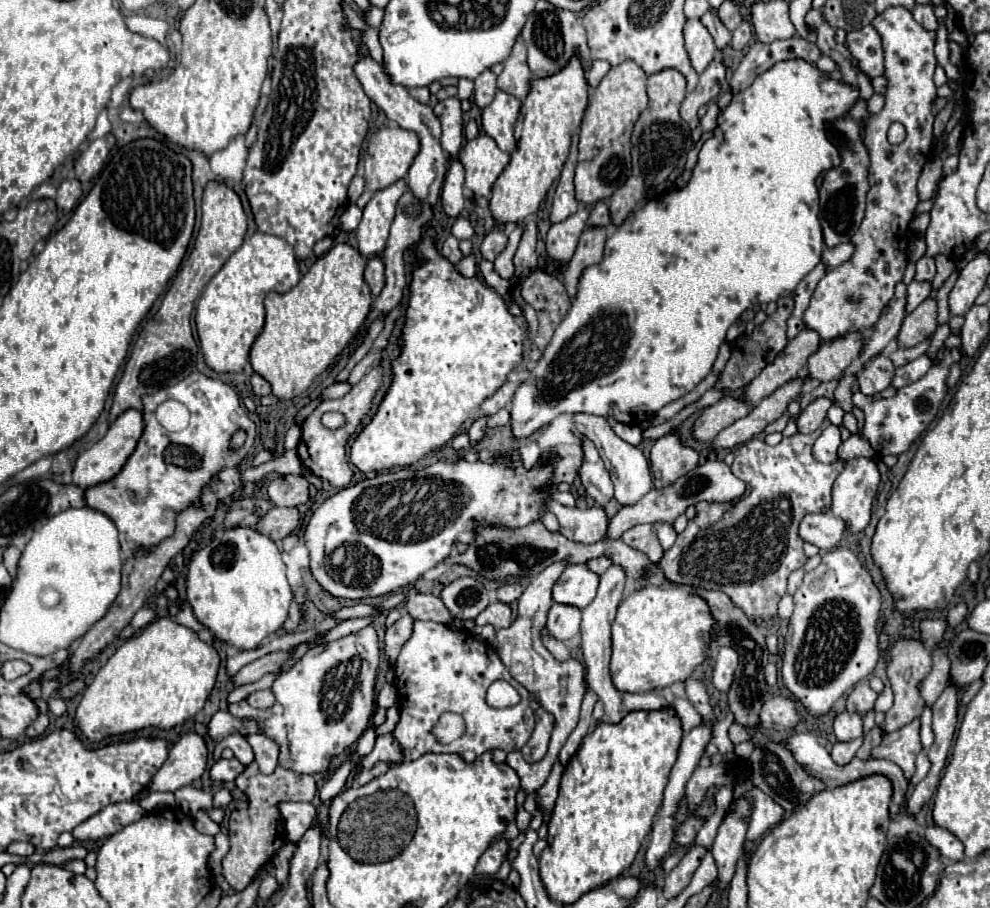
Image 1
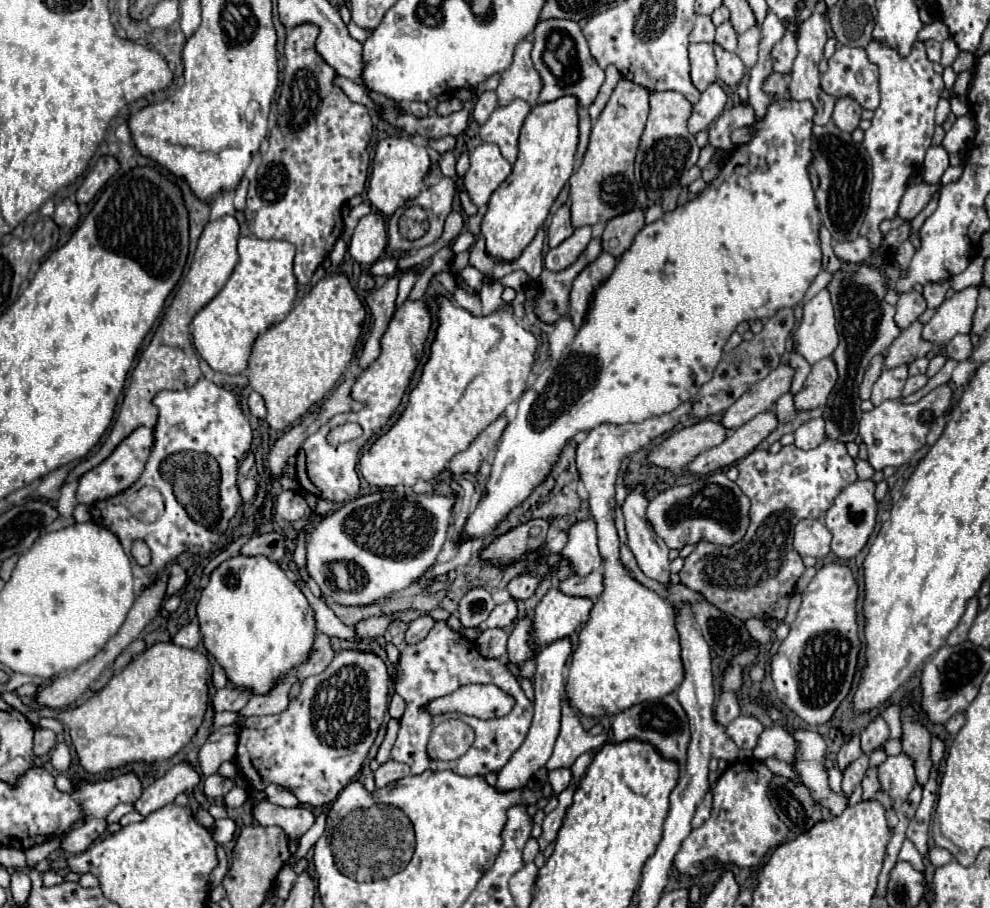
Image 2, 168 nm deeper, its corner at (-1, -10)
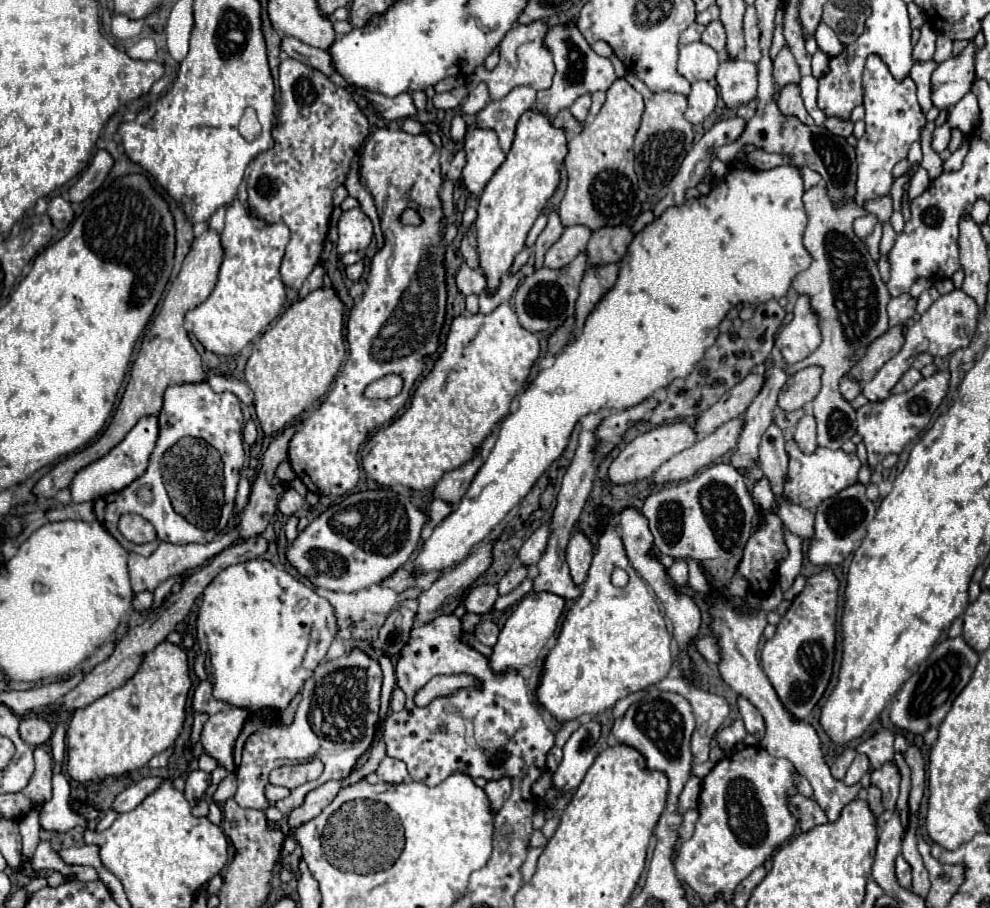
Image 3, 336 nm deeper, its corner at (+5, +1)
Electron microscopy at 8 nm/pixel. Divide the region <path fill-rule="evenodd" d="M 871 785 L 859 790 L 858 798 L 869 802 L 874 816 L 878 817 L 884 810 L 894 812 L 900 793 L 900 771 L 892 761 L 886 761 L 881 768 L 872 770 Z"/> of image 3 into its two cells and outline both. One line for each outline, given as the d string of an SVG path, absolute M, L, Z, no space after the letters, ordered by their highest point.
M886 761L881 768L872 770L871 784L882 792L884 810L894 812L896 801L900 793L900 771L892 761Z
M871 784L864 789L860 789L858 798L869 802L869 807L871 808L871 811L873 811L874 816L878 817L884 813L882 792L875 785Z

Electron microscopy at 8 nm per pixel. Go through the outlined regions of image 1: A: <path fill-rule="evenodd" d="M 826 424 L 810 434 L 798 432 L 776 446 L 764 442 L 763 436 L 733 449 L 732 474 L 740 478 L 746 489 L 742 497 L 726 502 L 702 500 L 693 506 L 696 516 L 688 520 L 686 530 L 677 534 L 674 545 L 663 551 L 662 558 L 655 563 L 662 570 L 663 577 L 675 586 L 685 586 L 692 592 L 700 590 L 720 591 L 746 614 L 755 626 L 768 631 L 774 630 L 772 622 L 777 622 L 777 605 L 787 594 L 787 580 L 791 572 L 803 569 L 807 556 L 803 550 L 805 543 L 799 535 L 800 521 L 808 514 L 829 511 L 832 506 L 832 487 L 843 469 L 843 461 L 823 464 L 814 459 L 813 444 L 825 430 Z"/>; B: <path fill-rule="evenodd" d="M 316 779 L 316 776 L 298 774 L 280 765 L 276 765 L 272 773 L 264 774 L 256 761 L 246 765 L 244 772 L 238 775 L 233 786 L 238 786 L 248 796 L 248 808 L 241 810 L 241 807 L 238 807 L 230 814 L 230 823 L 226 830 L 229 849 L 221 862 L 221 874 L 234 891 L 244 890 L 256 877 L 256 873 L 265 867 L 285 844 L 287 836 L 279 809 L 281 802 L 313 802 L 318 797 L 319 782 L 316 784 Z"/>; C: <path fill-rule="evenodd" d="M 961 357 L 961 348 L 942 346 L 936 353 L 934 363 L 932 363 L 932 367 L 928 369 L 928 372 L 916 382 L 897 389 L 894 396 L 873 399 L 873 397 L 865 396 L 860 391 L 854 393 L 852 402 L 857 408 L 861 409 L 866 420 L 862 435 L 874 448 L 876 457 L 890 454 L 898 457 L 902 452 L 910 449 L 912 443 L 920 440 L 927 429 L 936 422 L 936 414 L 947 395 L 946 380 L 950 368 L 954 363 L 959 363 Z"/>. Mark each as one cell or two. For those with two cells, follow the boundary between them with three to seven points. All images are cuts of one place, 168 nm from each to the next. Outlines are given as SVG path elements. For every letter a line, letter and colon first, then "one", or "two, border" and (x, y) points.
A: one
B: one
C: one

